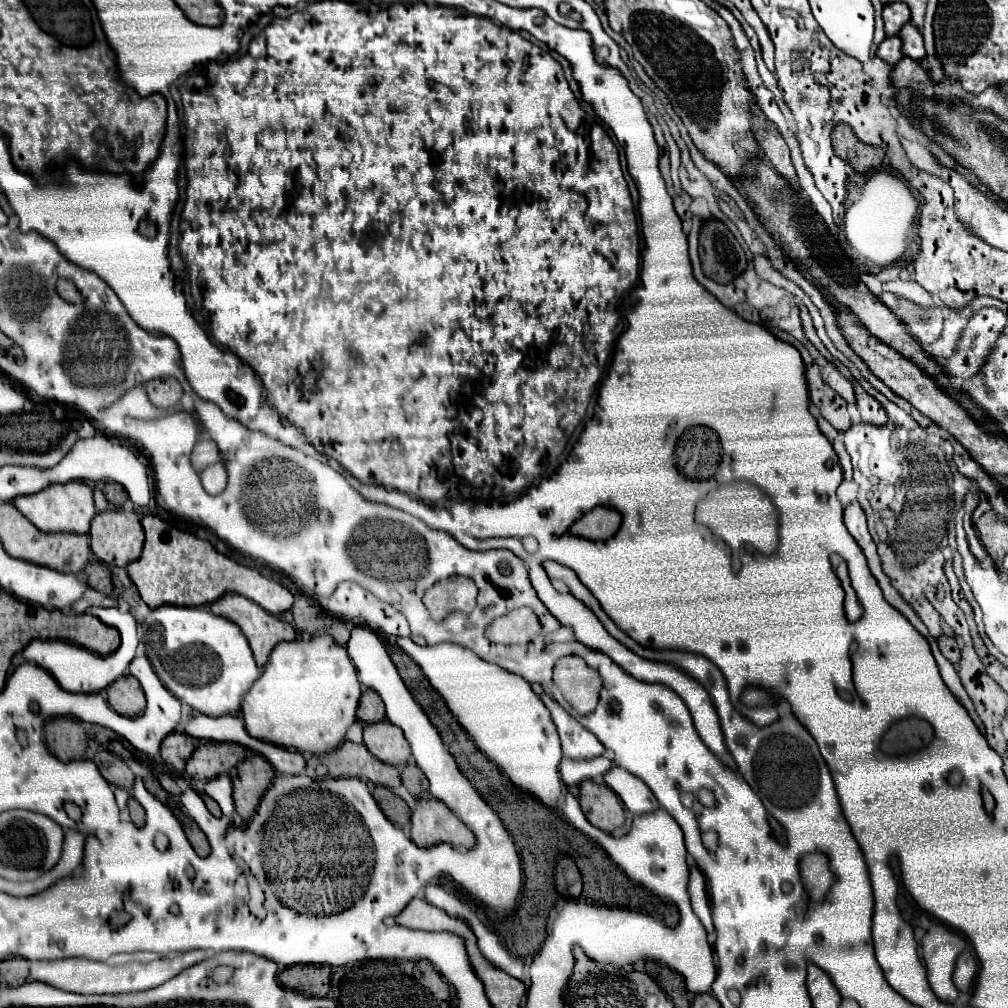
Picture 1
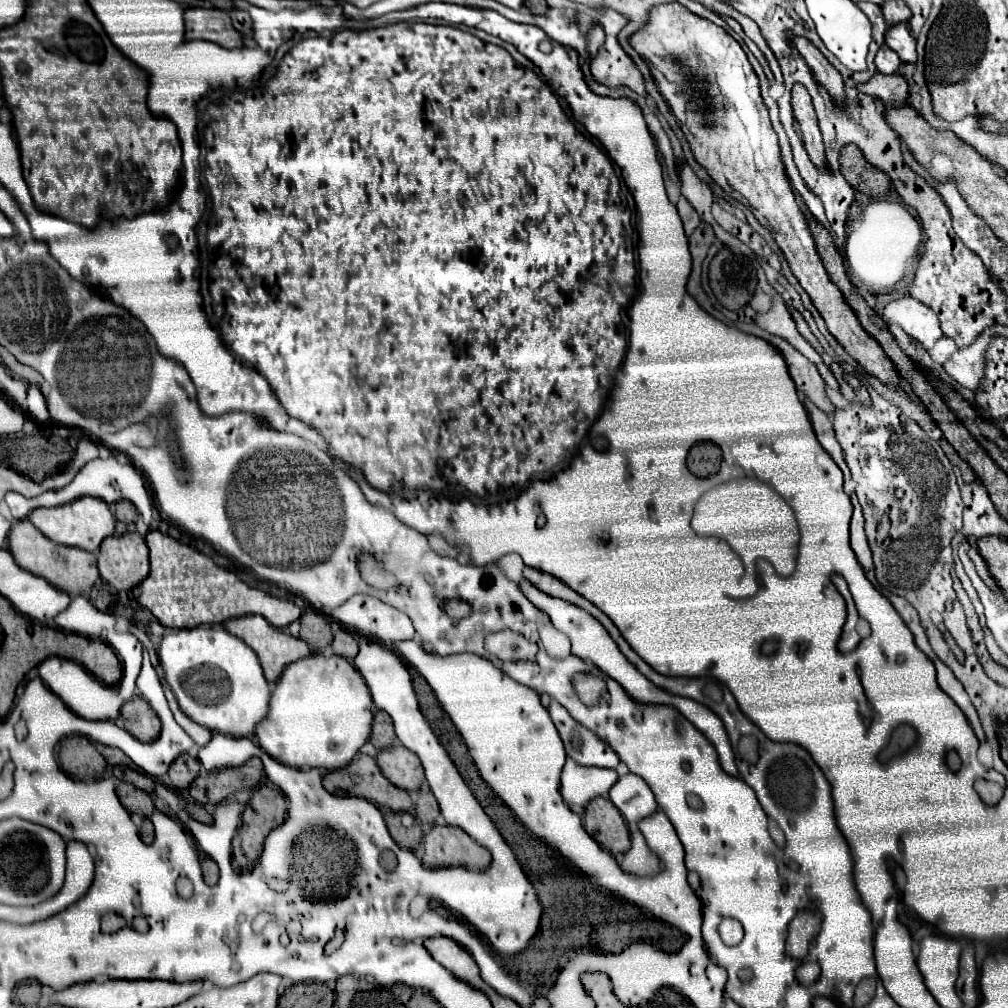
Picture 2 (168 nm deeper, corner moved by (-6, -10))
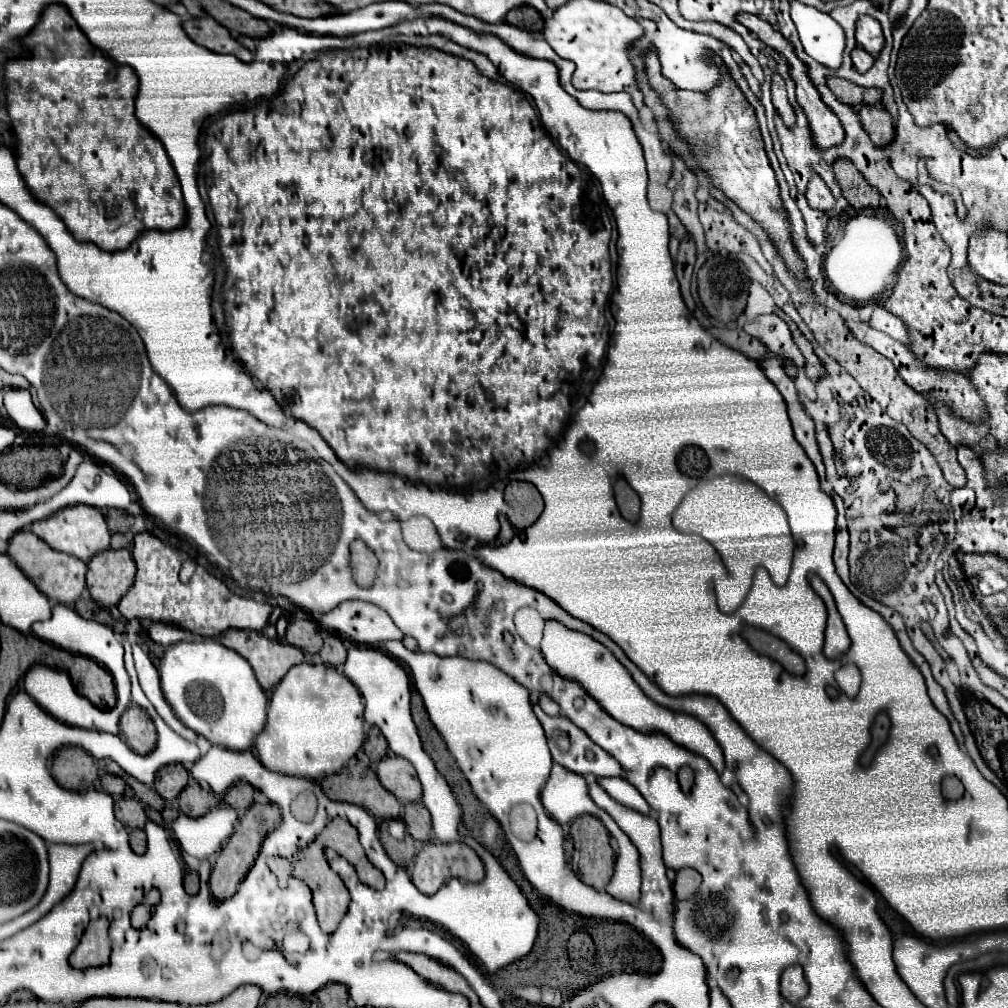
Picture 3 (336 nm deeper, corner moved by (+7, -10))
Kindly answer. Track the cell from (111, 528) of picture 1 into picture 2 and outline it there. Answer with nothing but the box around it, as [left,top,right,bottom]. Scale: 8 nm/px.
[97,532,149,592]

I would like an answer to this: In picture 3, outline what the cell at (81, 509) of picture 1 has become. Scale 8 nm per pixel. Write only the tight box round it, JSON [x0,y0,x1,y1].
[30,504,110,562]

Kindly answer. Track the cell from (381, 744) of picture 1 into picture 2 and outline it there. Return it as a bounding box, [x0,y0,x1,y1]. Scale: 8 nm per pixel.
[377,744,425,790]

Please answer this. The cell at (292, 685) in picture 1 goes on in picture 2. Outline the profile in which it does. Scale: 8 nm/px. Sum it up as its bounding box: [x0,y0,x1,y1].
[255,654,373,770]

